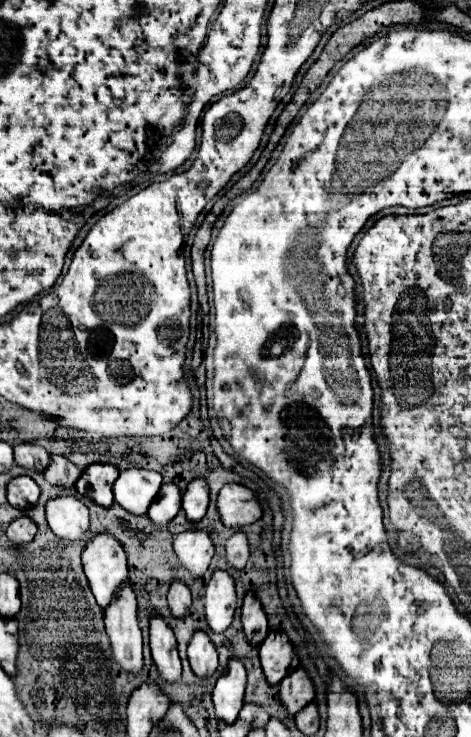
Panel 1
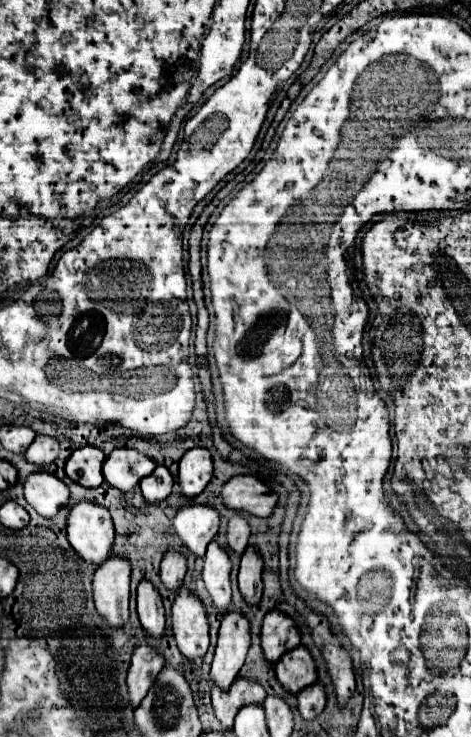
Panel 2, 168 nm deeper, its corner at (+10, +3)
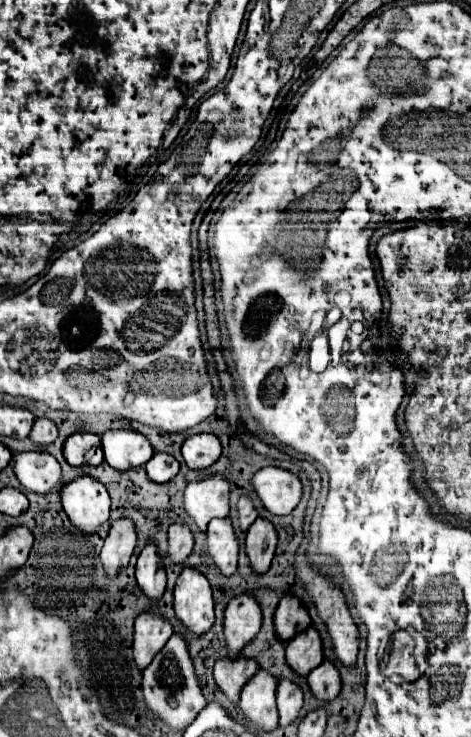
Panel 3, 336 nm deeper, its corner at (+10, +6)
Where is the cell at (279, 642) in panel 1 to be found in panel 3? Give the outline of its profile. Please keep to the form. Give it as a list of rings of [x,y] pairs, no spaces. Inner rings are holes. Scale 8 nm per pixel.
[[[286,594],[276,608],[274,626],[282,640],[290,640],[310,626],[310,614],[294,594]]]

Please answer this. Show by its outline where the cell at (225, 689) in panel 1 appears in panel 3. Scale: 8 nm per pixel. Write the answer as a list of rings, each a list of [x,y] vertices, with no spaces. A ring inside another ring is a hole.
[[[238,594],[228,602],[224,610],[224,634],[230,658],[236,658],[240,650],[258,634],[260,624],[262,610],[252,594]]]

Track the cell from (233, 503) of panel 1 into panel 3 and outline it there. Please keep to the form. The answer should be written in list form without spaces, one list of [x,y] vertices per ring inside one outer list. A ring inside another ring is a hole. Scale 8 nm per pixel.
[[[268,466],[254,474],[252,486],[260,496],[262,504],[272,514],[290,514],[302,498],[302,482],[296,474]]]

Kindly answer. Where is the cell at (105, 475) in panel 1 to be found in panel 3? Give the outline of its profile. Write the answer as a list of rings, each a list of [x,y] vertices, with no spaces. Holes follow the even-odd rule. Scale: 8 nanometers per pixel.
[[[76,432],[68,436],[64,442],[64,458],[72,466],[82,466],[82,464],[98,466],[104,460],[100,436],[86,432]]]

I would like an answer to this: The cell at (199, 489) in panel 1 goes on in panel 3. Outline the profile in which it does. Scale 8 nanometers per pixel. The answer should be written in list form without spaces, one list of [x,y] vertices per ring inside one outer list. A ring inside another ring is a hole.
[[[196,434],[186,438],[186,442],[182,444],[182,456],[188,464],[188,468],[196,470],[196,468],[208,468],[210,464],[214,464],[220,458],[222,452],[222,444],[214,434]]]

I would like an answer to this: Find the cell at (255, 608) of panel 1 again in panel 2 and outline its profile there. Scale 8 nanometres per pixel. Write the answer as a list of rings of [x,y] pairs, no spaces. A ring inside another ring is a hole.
[[[248,547],[242,555],[240,573],[238,573],[238,587],[248,605],[258,605],[262,597],[262,559],[260,555]]]

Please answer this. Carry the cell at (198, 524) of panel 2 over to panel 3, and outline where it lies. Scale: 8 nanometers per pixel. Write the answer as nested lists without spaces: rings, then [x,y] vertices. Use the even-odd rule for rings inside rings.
[[[206,476],[186,486],[184,506],[186,512],[196,520],[200,530],[206,530],[212,518],[226,518],[230,512],[230,482],[220,476]]]

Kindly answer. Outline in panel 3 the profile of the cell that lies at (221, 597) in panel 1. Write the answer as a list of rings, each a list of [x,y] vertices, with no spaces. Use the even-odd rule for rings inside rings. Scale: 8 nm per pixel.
[[[214,518],[208,524],[208,550],[224,576],[232,576],[238,566],[238,540],[230,518]]]

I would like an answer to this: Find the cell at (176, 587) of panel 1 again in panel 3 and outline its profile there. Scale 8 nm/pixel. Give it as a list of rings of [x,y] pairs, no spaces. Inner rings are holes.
[[[174,522],[168,530],[168,540],[170,540],[170,558],[174,562],[184,562],[194,546],[194,536],[190,528],[182,522]]]

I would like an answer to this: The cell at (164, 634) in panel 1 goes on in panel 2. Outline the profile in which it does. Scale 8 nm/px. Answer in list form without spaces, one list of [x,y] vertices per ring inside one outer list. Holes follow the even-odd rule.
[[[148,581],[138,585],[138,617],[152,639],[164,637],[164,605],[158,591]]]

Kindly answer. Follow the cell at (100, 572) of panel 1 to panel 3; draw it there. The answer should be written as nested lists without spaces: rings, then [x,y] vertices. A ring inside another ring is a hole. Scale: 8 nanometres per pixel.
[[[78,476],[64,484],[60,500],[68,518],[80,530],[92,534],[110,518],[110,496],[102,482],[90,476]]]

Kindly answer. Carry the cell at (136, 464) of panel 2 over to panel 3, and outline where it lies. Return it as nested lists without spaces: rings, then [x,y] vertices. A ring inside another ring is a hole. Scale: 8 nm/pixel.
[[[108,430],[102,434],[104,458],[116,470],[142,466],[154,456],[148,438],[136,430]]]

